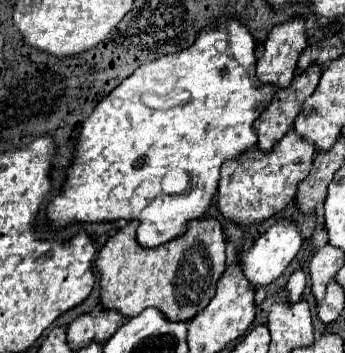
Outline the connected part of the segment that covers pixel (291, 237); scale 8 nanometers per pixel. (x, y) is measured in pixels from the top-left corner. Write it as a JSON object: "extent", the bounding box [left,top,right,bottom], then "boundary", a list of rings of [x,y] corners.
{"extent":[241,218,301,288],"boundary":[[[277,218],[241,258],[249,282],[259,288],[277,280],[299,252],[301,230],[291,218]]]}

